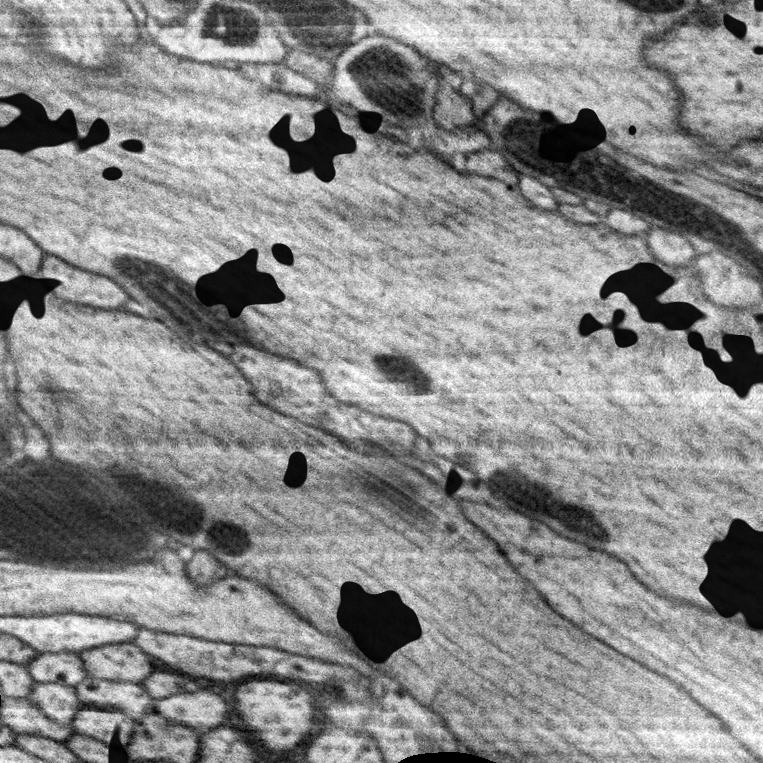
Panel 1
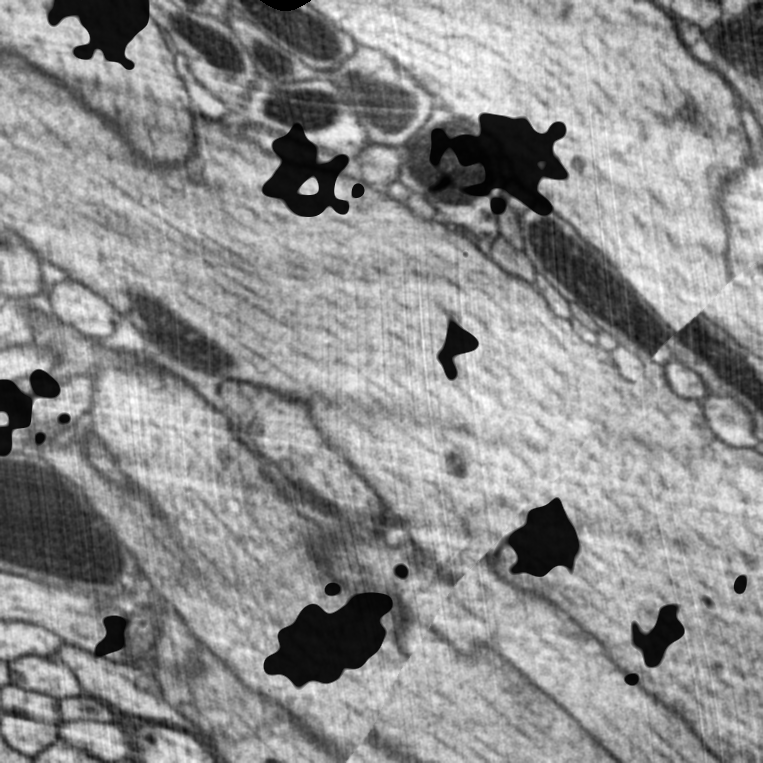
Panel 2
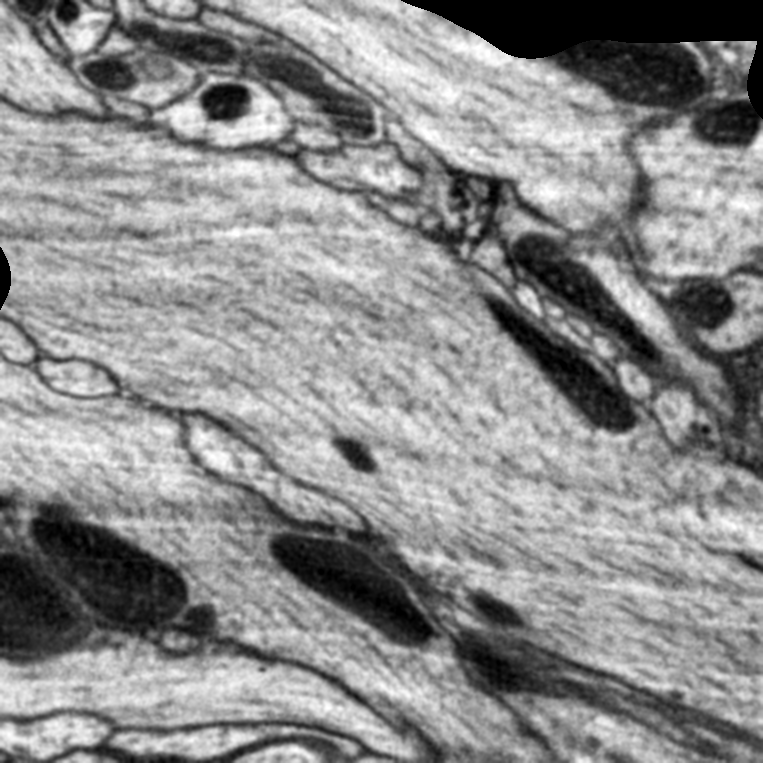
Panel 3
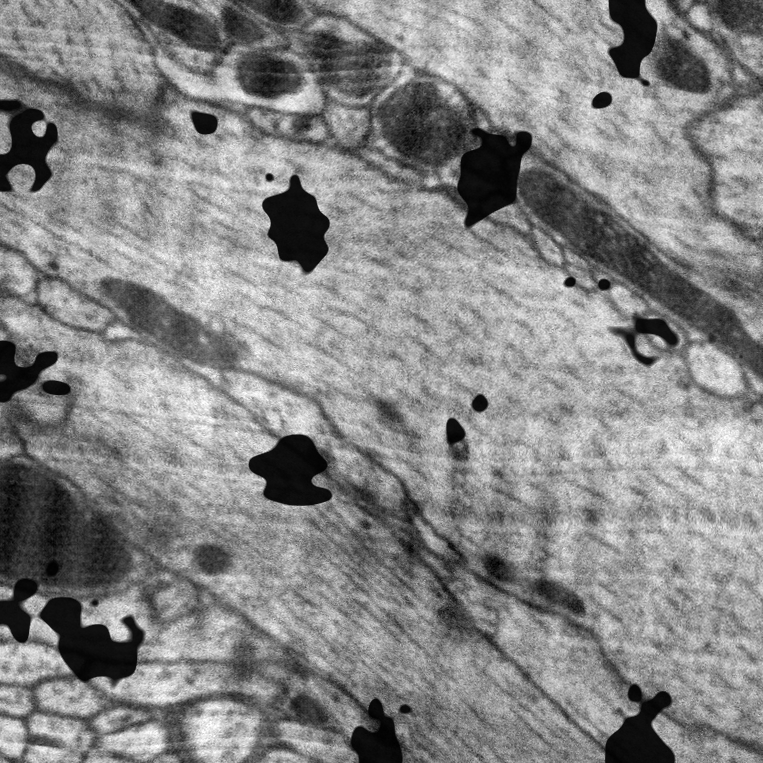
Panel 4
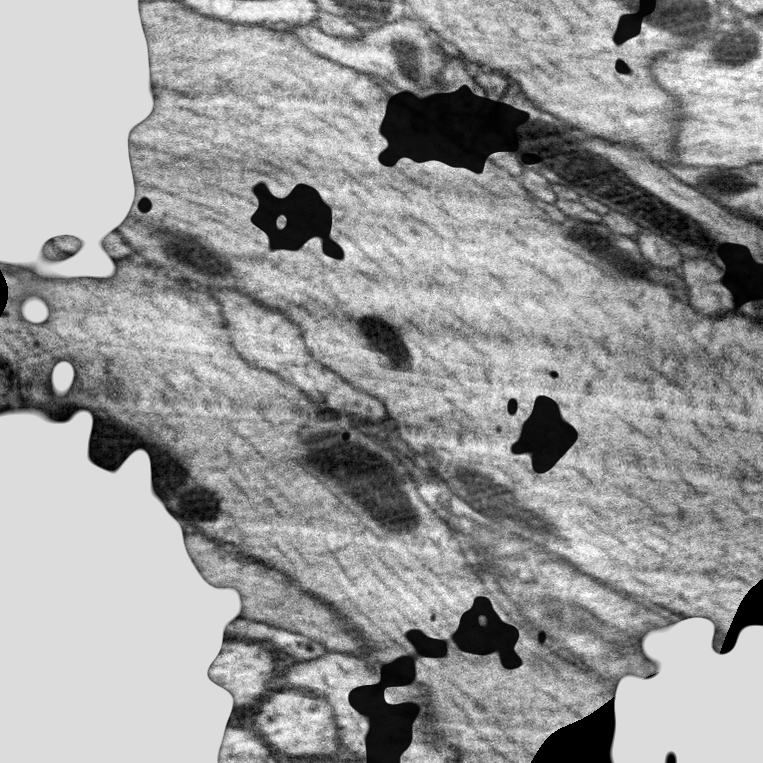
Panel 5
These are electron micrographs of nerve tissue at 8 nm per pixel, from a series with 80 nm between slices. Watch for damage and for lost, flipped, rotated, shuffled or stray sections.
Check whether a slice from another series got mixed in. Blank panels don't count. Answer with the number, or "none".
none

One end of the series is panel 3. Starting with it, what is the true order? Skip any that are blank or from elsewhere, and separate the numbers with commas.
3, 5, 1, 4, 2

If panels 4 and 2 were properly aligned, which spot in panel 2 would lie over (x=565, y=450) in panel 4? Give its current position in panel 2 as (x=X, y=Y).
(x=583, y=464)

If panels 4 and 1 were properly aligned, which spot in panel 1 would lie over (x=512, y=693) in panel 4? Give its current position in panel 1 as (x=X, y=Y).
(x=536, y=624)

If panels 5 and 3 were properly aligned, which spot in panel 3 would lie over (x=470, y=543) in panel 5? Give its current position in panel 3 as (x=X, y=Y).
(x=479, y=651)

